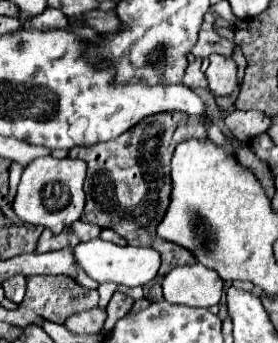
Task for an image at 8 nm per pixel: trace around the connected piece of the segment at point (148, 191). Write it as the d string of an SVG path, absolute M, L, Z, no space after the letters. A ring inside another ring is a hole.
M159 112L153 116L143 118L139 124L117 136L115 140L95 144L95 146L79 146L69 150L69 158L81 158L87 162L87 180L85 180L85 194L87 194L87 204L85 212L81 216L83 222L97 224L101 228L111 228L117 234L121 234L129 246L151 246L161 254L161 270L159 276L165 276L169 270L185 264L195 264L195 256L187 250L181 248L175 242L163 240L157 236L157 226L163 220L169 202L171 202L171 156L175 148L187 140L205 140L209 132L209 126L205 124L205 116L189 116L185 112Z

